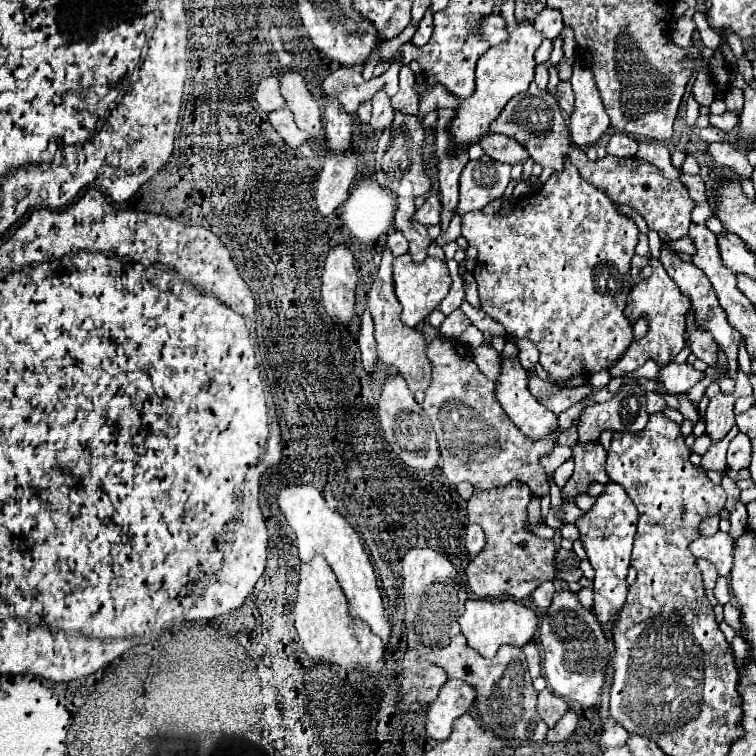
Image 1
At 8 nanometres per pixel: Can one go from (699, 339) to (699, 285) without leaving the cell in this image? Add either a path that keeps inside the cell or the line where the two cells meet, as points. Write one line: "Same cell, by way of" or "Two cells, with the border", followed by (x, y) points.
Two cells, with the border (691, 308), (695, 312), (696, 325), (709, 331), (721, 348)

